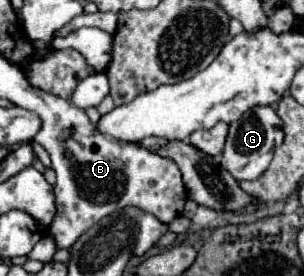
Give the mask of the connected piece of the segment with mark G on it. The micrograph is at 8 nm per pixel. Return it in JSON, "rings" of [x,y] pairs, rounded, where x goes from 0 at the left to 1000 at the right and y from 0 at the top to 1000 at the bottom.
{"rings":[[[832,388],[819,409],[799,409],[793,431],[753,453],[753,496],[734,540],[734,576],[727,598],[780,641],[780,656],[799,649],[845,649],[872,627],[898,576],[898,547],[911,525],[931,518],[931,438],[891,388]]]}

